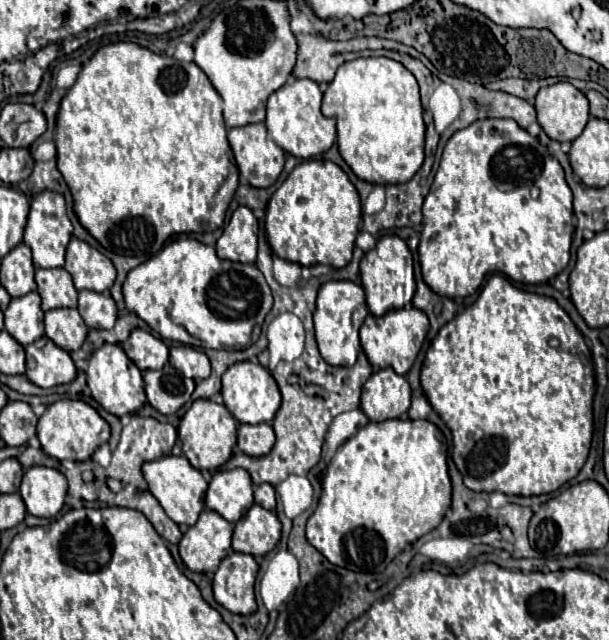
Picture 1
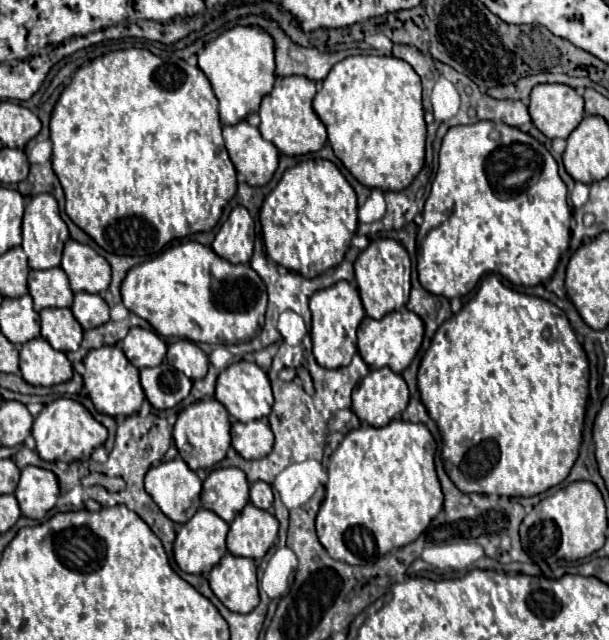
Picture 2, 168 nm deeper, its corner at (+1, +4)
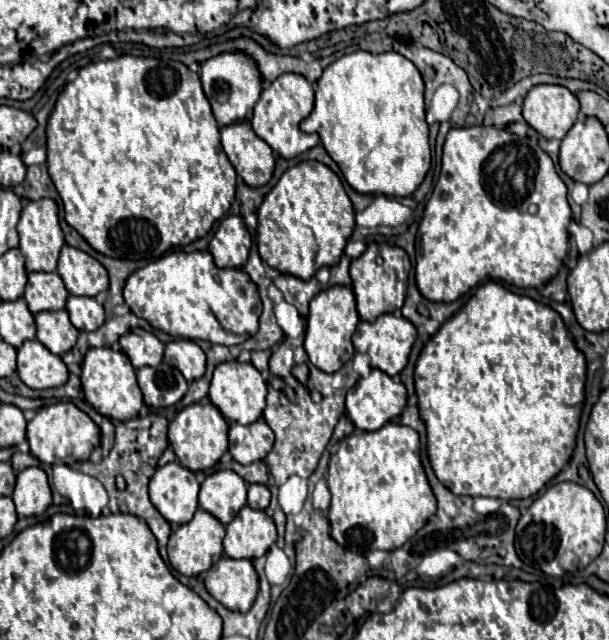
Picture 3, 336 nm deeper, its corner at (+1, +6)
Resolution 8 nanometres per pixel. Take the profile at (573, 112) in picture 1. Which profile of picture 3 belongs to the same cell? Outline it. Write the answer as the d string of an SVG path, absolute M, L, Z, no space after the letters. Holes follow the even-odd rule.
M540 84L528 92L522 104L524 120L544 138L562 140L580 112L576 96L558 84Z

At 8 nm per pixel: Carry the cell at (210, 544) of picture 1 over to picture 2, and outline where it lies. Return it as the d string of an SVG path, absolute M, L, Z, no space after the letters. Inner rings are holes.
M200 508L186 524L180 526L174 540L174 560L180 566L180 570L188 574L208 574L212 566L216 566L220 558L226 554L226 534L228 524L214 512Z

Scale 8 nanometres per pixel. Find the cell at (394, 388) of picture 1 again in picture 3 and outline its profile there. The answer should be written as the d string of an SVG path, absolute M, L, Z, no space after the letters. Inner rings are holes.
M374 368L370 376L360 378L358 384L346 396L346 416L354 422L358 430L366 430L366 432L378 430L392 418L400 416L404 406L406 406L406 386L390 378L386 372L380 372L378 368Z

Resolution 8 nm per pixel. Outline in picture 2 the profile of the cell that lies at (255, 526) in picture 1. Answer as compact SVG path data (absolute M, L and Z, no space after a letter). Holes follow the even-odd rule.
M246 504L244 510L230 524L226 546L234 556L246 556L260 560L278 536L278 520L252 504Z

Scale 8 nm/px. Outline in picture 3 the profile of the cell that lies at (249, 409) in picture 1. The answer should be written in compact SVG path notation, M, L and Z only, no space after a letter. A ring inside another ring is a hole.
M238 360L232 362L222 362L216 366L212 384L210 384L210 400L212 404L232 422L238 424L252 424L258 418L262 418L262 412L266 408L266 382L260 376L260 372L252 364L242 364Z

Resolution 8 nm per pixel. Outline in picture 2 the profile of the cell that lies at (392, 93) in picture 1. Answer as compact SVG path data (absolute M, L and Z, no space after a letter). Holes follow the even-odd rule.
M348 56L334 64L316 92L312 108L328 130L328 144L348 172L366 188L400 192L412 184L426 160L426 122L422 110L422 84L414 68L392 56Z

